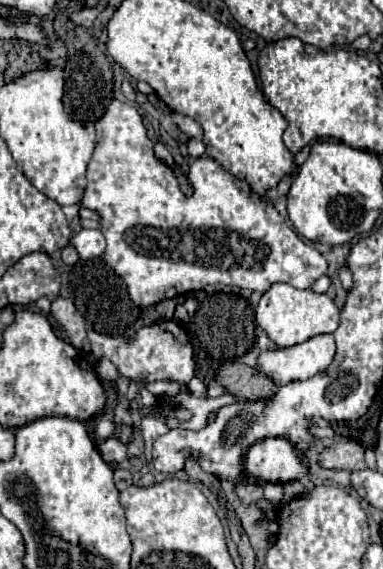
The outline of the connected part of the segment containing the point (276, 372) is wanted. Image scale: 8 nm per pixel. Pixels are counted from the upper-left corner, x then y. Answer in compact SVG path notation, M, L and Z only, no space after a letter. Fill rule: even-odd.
M332 334L314 336L294 348L272 348L258 358L258 370L270 376L274 382L288 384L294 380L308 380L310 376L324 372L336 354Z

